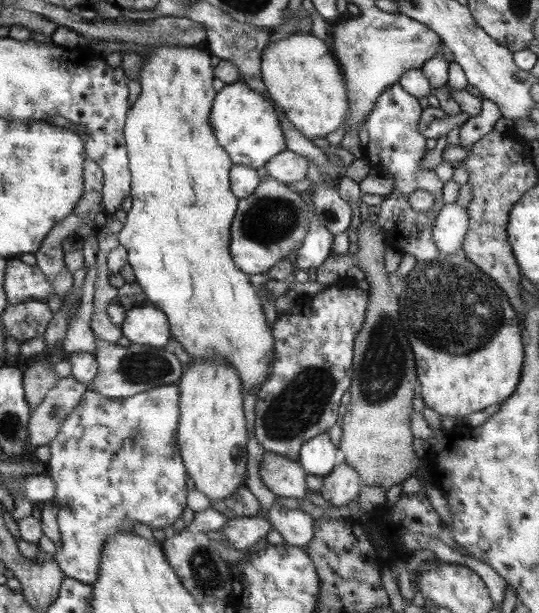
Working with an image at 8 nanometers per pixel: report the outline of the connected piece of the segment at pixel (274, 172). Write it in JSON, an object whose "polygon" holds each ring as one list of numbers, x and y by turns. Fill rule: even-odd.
{"polygon":[[289,150,275,155,264,166,267,176,285,184,304,179,307,167,308,161,304,157]]}

